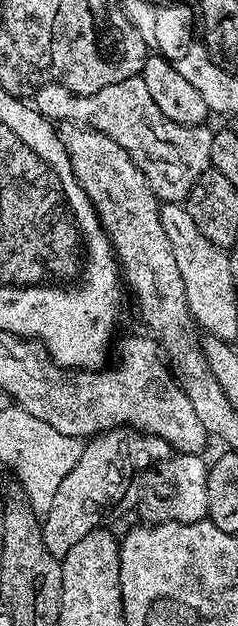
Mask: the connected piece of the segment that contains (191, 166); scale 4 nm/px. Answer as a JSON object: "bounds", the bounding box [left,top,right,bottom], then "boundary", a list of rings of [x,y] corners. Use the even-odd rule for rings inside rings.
{"bounds":[34,83,213,202],"boundary":[[[142,83],[102,87],[102,91],[90,95],[71,93],[61,85],[41,85],[35,93],[34,107],[49,121],[84,125],[110,135],[118,147],[127,151],[142,175],[146,175],[148,185],[161,202],[183,202],[197,179],[211,166],[213,130],[208,130],[207,124],[183,125],[174,123],[174,119],[166,119]]]}

